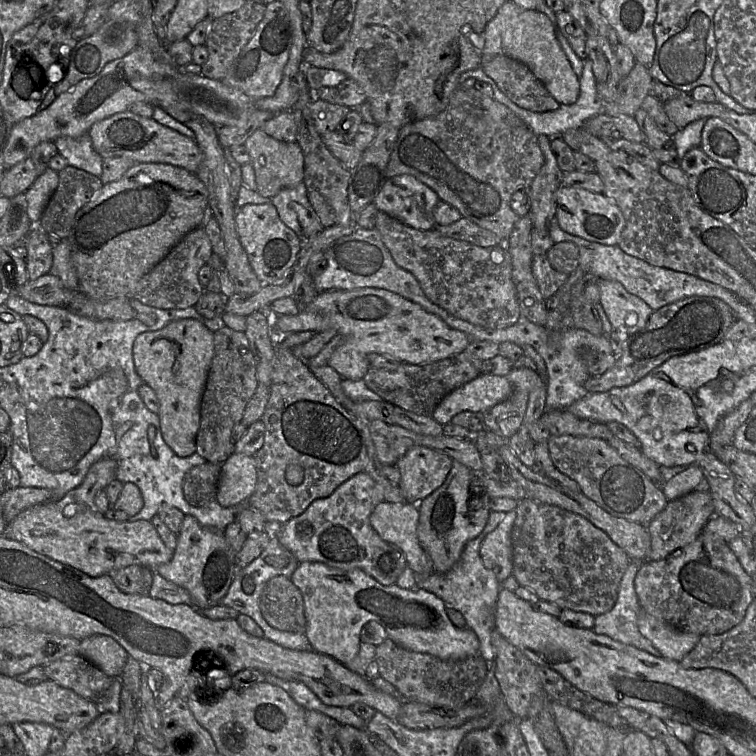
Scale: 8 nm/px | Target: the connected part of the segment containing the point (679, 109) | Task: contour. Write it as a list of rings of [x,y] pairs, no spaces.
[[[689,93],[669,100],[663,105],[668,118],[679,128],[682,129],[689,123],[709,117],[719,117],[729,109],[718,102],[705,103],[695,101]]]

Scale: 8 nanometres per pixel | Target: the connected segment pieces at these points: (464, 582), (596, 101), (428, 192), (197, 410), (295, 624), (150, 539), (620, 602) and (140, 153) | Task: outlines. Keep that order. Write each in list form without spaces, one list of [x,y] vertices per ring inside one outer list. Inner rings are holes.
[[[491,511],[487,524],[482,532],[473,540],[469,541],[454,567],[446,572],[434,572],[429,576],[418,580],[416,573],[409,567],[405,568],[396,581],[396,586],[417,591],[424,589],[436,594],[443,601],[449,602],[449,608],[456,609],[463,614],[467,622],[467,628],[472,629],[480,643],[480,655],[488,662],[495,660],[495,648],[493,647],[493,633],[495,631],[495,609],[501,590],[501,583],[494,572],[483,564],[480,547],[486,535],[492,532],[505,518],[505,512]]]
[[[589,59],[583,61],[583,73],[579,78],[580,94],[577,101],[572,105],[560,105],[555,111],[536,113],[517,106],[510,101],[497,87],[496,83],[485,74],[482,68],[469,70],[464,72],[460,77],[460,87],[462,89],[474,89],[474,83],[479,80],[487,83],[493,90],[493,99],[500,104],[509,108],[515,115],[517,115],[535,135],[546,135],[549,137],[560,137],[560,135],[571,129],[583,128],[586,121],[590,118],[600,114],[603,111],[604,103],[600,99],[596,89],[596,80],[592,69],[592,62]]]
[[[403,174],[387,178],[373,205],[382,212],[398,219],[404,224],[419,230],[434,230],[438,225],[434,210],[440,199],[430,187],[412,175]]]
[[[181,319],[165,327],[144,332],[133,345],[135,369],[143,382],[156,393],[163,439],[179,457],[196,452],[201,421],[201,402],[214,355],[214,332],[195,319]]]
[[[276,576],[270,579],[260,594],[259,608],[271,627],[305,634],[307,623],[303,597],[289,578]]]
[[[104,457],[88,470],[82,483],[64,496],[31,506],[6,526],[4,535],[28,548],[83,573],[98,577],[112,570],[141,565],[154,570],[168,563],[174,554],[149,520],[118,522],[109,520],[95,506],[96,493],[116,479],[117,461]]]
[[[630,562],[620,581],[614,607],[604,614],[595,616],[593,631],[660,657],[660,651],[638,628],[638,617],[642,610],[635,592],[634,580],[640,565]]]
[[[126,110],[94,123],[88,134],[94,150],[103,159],[126,157],[138,162],[166,163],[182,167],[191,173],[198,169],[202,154],[195,139],[189,138],[156,120]]]

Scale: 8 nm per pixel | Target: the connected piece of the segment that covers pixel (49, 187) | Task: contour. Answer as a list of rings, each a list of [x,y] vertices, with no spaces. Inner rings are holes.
[[[48,167],[25,191],[27,214],[33,224],[38,224],[43,212],[58,187],[59,174]]]

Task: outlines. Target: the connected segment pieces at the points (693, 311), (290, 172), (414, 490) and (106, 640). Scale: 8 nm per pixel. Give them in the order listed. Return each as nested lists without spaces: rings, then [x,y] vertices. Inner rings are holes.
[[[690,296],[665,305],[651,314],[646,325],[626,336],[613,367],[600,376],[590,377],[584,384],[588,393],[602,393],[616,387],[629,386],[648,375],[656,367],[675,356],[699,352],[723,341],[727,331],[738,320],[734,310],[723,300],[709,296]]]
[[[259,129],[246,140],[244,146],[255,172],[256,191],[261,196],[271,199],[282,189],[293,187],[303,181],[304,156],[297,142],[276,140]]]
[[[417,446],[401,457],[395,466],[400,472],[400,487],[406,503],[418,505],[446,480],[453,459],[436,450]]]
[[[92,635],[79,642],[79,655],[110,678],[121,676],[129,655],[118,642],[106,635]]]

